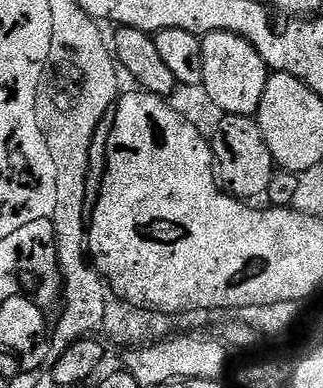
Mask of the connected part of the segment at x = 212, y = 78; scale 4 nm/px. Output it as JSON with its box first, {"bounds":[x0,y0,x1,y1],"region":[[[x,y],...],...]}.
{"bounds":[201,32,271,115],"region":[[[214,32],[201,38],[203,48],[203,80],[201,86],[205,94],[221,109],[222,115],[248,114],[256,115],[263,88],[271,73],[265,61],[239,36],[231,32]]]}

